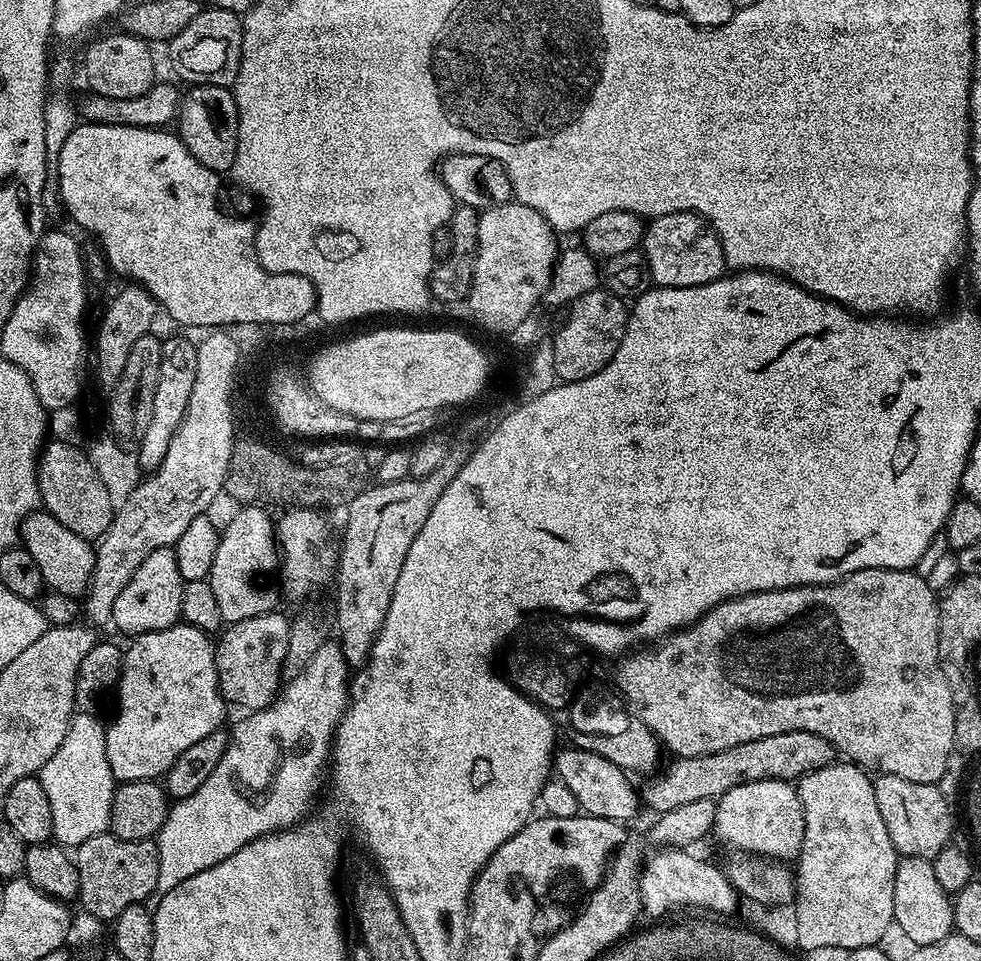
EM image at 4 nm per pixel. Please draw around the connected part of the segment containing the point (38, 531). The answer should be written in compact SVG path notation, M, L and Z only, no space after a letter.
M43 510L30 513L20 523L19 543L33 556L34 562L38 562L38 570L42 570L42 578L51 591L73 598L83 597L88 591L96 561L93 545L78 538L74 530L66 530L66 526L58 522L58 518Z

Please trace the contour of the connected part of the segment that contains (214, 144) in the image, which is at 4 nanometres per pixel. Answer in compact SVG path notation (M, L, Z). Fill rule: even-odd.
M198 84L187 89L182 96L178 113L180 141L206 166L217 174L231 173L238 150L238 110L231 91L213 84Z

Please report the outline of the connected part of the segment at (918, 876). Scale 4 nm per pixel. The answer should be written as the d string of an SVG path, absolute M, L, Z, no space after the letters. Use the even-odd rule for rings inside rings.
M900 856L894 874L894 924L909 940L909 945L942 942L953 935L953 901L949 893L942 890L934 866L921 856Z

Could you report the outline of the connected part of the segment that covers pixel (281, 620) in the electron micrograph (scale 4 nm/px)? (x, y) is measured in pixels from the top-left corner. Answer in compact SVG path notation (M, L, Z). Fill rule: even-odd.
M273 610L227 625L219 633L214 644L216 673L220 694L229 705L237 704L248 712L260 712L276 699L282 688L284 659L290 646L291 629L290 620L279 610Z

